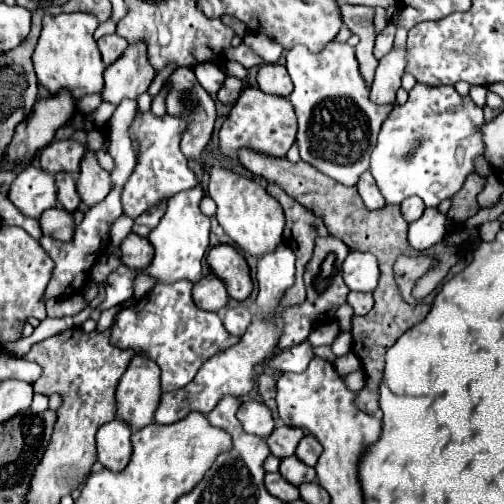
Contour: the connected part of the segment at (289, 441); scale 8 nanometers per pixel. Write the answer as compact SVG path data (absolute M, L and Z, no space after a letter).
M281 426L281 428L275 428L271 432L271 436L267 438L267 446L269 446L271 454L281 460L281 458L287 458L287 456L295 454L295 448L297 448L301 438L303 438L303 430L301 428Z

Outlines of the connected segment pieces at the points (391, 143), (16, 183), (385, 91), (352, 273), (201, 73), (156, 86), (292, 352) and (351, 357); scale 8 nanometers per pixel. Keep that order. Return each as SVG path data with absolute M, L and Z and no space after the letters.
M417 82L417 84L413 86L413 90L409 92L409 100L407 100L403 106L395 106L393 112L391 112L391 114L387 116L387 120L383 122L381 132L379 132L377 146L375 146L373 154L371 154L371 174L373 174L373 178L375 178L375 182L377 182L379 190L381 190L381 194L385 196L385 200L387 200L389 204L401 204L401 202L403 202L405 198L409 198L409 196L419 196L419 198L423 198L423 202L425 202L427 206L439 206L445 198L455 196L455 194L463 188L467 176L469 176L469 174L477 174L475 158L485 154L485 144L483 144L483 138L481 138L481 126L483 126L483 124L485 124L483 108L475 106L475 102L473 102L469 96L459 96L453 86L427 86L427 84L419 84L419 82Z
M27 166L11 184L9 198L31 218L39 218L45 210L57 206L55 176L43 168Z
M407 46L393 48L379 60L375 80L371 84L371 100L375 104L389 104L401 86L401 76L407 66Z
M349 252L343 262L343 280L351 290L371 292L379 280L377 258L365 252Z
M197 64L193 68L199 84L209 92L209 94L217 94L219 88L223 86L223 80L225 80L225 72L215 66L215 64Z
M169 64L169 66L166 66L163 68L163 70L160 70L156 73L153 82L148 89L148 93L152 97L159 93L167 78L169 78L169 76L176 70L176 68L177 67L174 64Z
M303 342L303 344L289 348L289 350L279 352L267 364L279 372L305 372L313 358L315 358L315 354L313 354L311 342Z
M349 352L349 354L335 360L335 370L339 372L339 376L347 376L351 372L361 370L361 360L353 352Z

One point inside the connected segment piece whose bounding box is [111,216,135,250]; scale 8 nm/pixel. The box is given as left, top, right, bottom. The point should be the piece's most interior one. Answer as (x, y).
(121, 228)

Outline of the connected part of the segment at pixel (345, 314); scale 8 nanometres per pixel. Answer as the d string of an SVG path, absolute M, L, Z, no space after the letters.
M343 304L339 310L337 310L337 324L341 328L341 332L351 332L351 318L353 318L353 310L349 308L349 304Z

